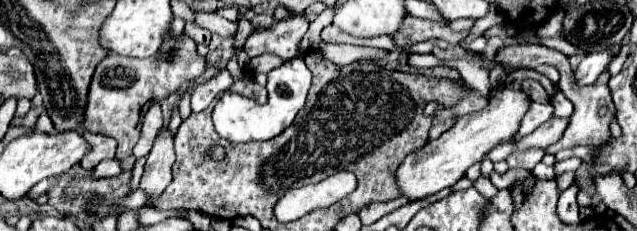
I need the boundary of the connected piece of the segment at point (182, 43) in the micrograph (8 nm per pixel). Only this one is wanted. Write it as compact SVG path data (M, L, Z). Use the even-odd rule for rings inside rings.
M166 32L166 42L162 44L162 50L158 50L156 56L150 58L122 58L118 54L108 54L96 68L86 114L84 114L84 126L92 132L108 134L116 138L118 142L118 160L126 160L132 156L132 148L138 142L140 136L140 124L148 109L158 102L162 102L166 96L170 96L182 82L194 80L204 72L206 58L202 58L196 52L196 44L190 36L172 36L172 32Z

